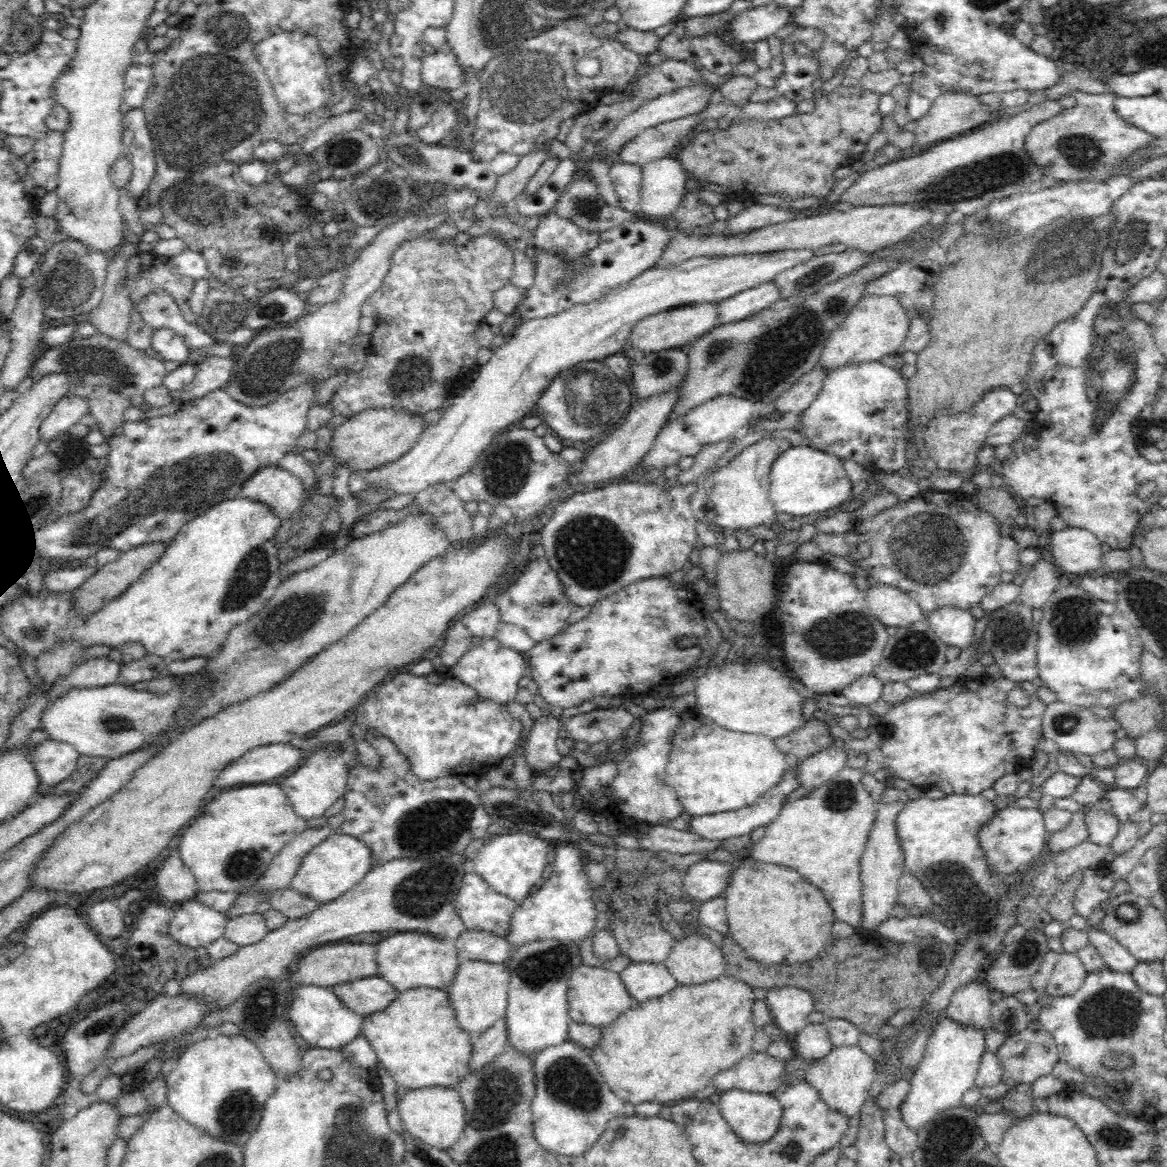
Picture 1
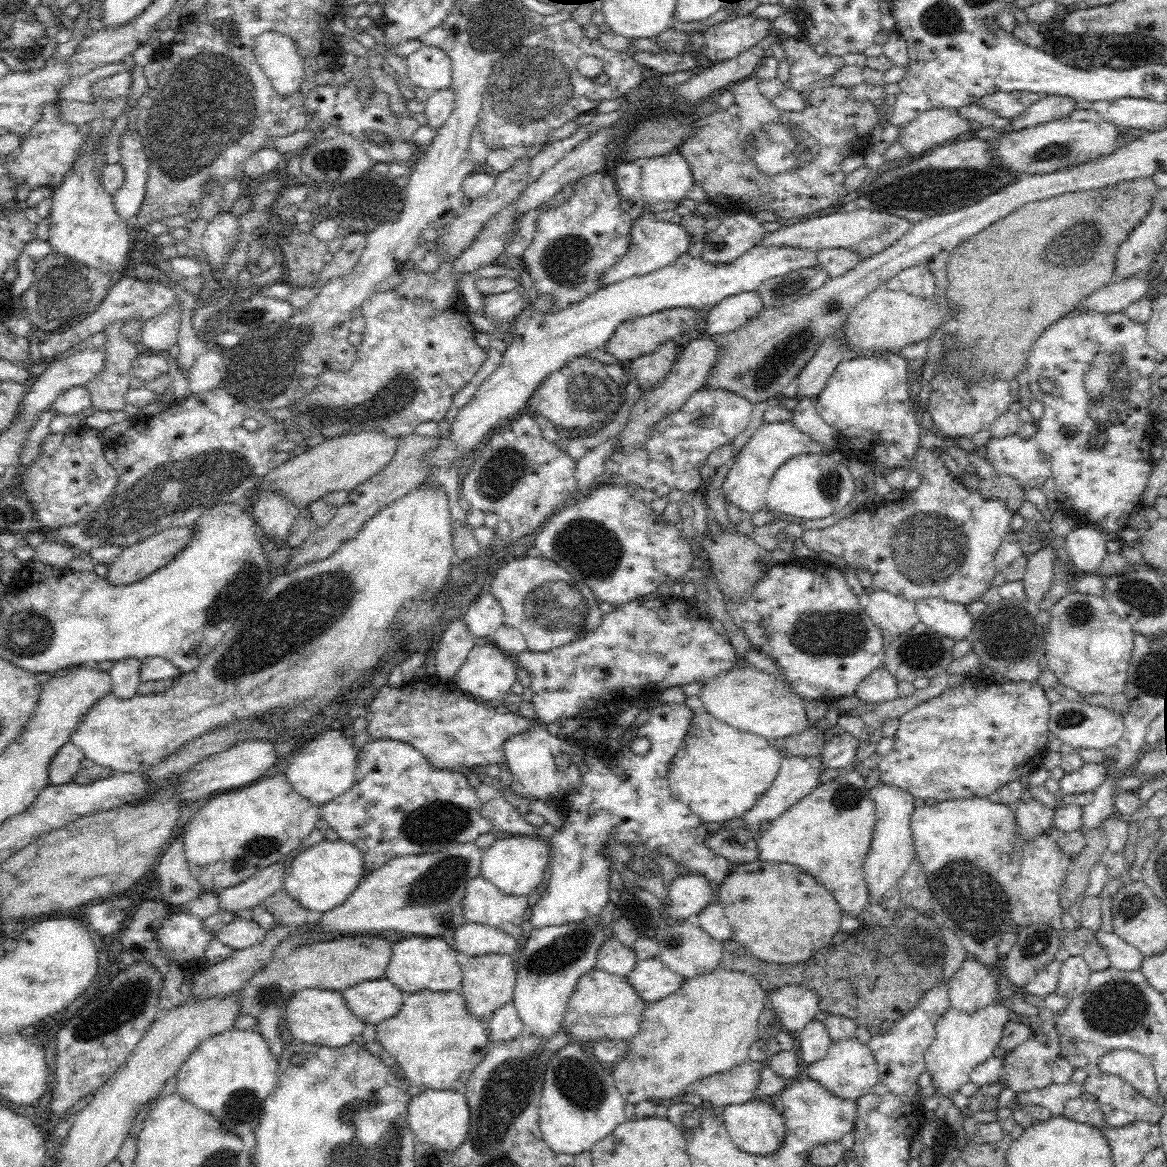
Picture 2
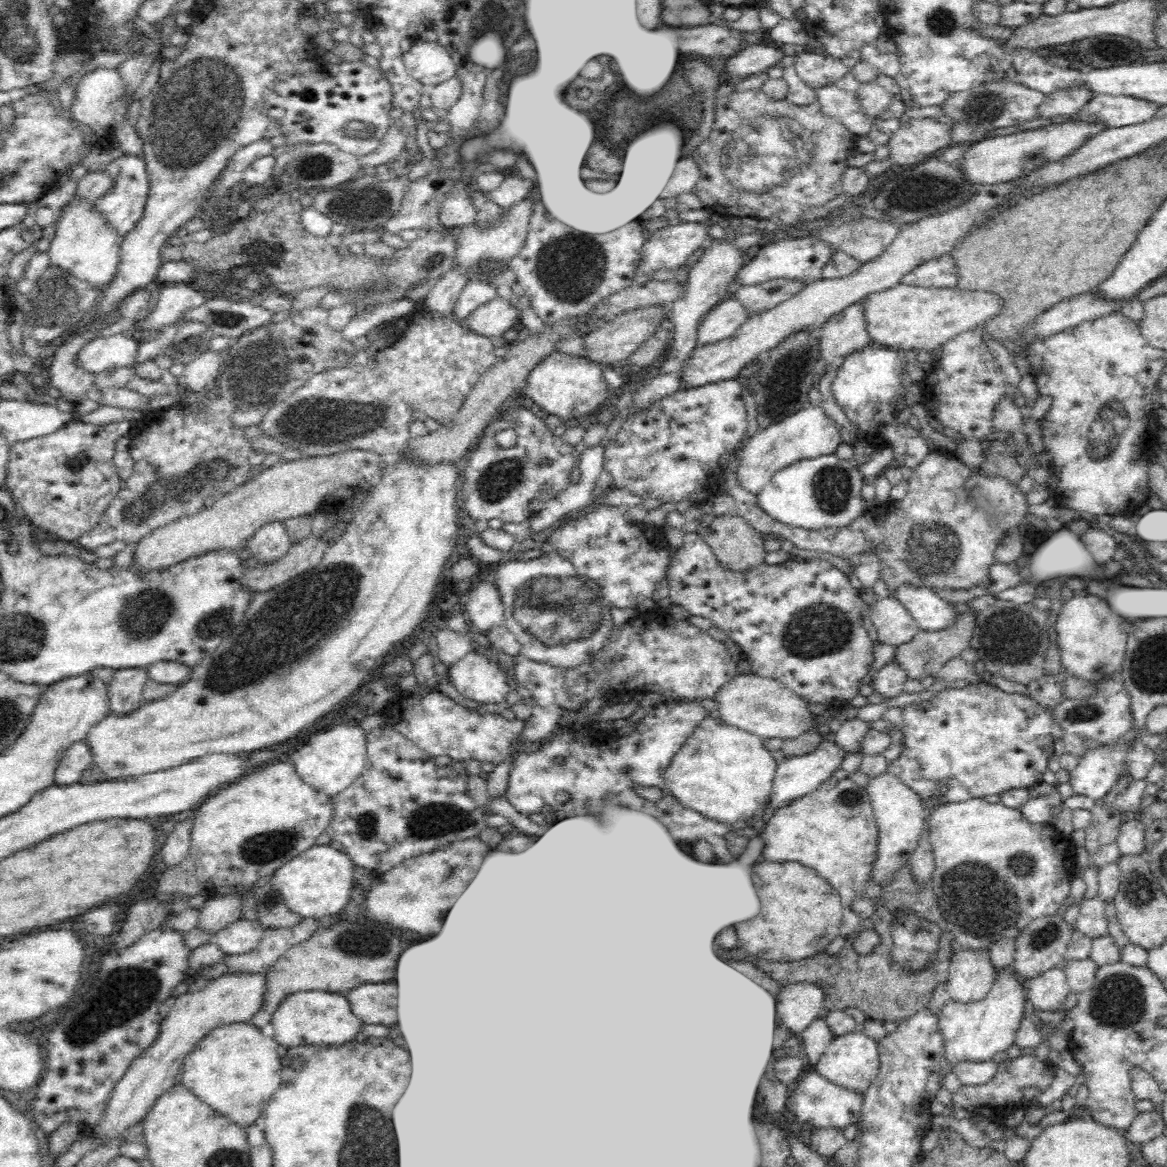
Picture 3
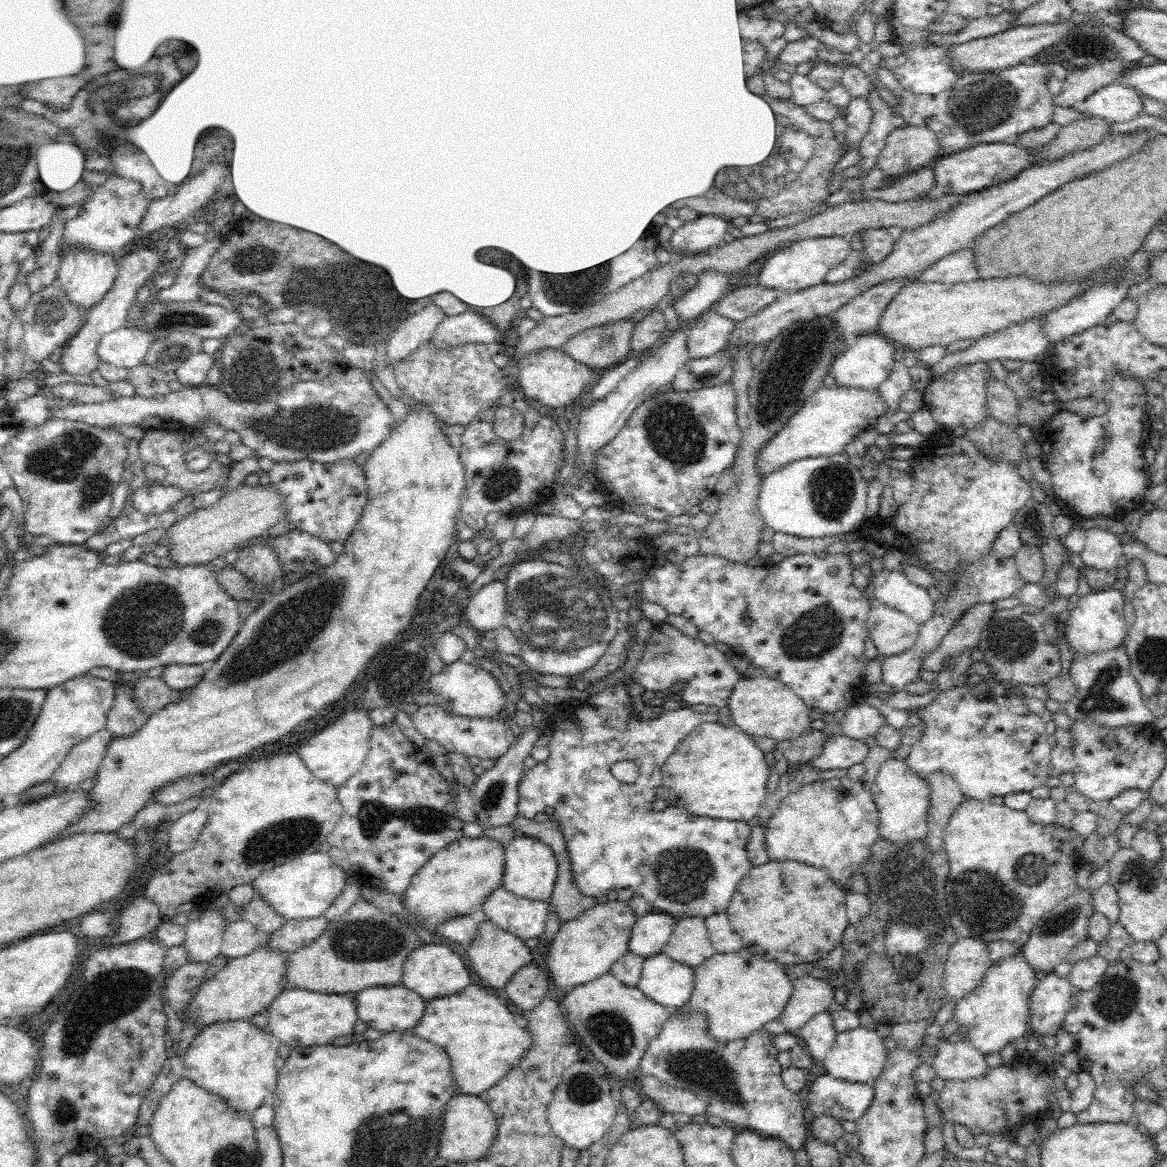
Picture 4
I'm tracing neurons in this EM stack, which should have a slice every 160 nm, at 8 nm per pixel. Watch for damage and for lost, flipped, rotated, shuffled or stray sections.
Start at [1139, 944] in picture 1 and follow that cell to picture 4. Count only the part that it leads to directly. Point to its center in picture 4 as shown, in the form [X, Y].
[1145, 912]

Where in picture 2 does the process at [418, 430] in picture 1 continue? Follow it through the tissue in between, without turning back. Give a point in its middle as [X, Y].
[344, 463]

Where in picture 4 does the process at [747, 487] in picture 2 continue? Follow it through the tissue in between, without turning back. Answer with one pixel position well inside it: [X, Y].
[831, 417]

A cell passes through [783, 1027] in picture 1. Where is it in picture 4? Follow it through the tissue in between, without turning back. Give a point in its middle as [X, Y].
[811, 996]

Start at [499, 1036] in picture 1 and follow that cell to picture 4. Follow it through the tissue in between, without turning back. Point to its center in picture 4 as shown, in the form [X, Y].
[529, 988]

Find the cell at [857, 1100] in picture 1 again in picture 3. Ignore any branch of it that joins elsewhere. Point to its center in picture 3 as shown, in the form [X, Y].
[851, 1061]

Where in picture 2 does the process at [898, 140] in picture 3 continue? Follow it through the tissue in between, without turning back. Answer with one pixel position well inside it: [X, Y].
[940, 126]

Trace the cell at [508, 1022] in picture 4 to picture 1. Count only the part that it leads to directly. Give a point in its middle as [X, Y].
[418, 1039]

